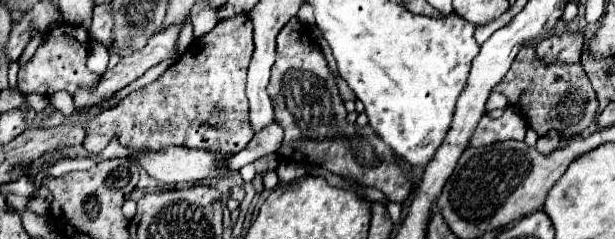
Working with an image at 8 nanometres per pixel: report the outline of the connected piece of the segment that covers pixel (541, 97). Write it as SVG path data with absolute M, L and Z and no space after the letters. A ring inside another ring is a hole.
M523 46L511 64L505 78L493 88L507 96L509 106L525 116L529 128L533 128L539 136L545 136L549 130L557 130L563 142L575 140L581 136L585 128L589 128L597 116L597 96L595 90L583 72L581 64L575 66L545 66L535 56L535 48Z

